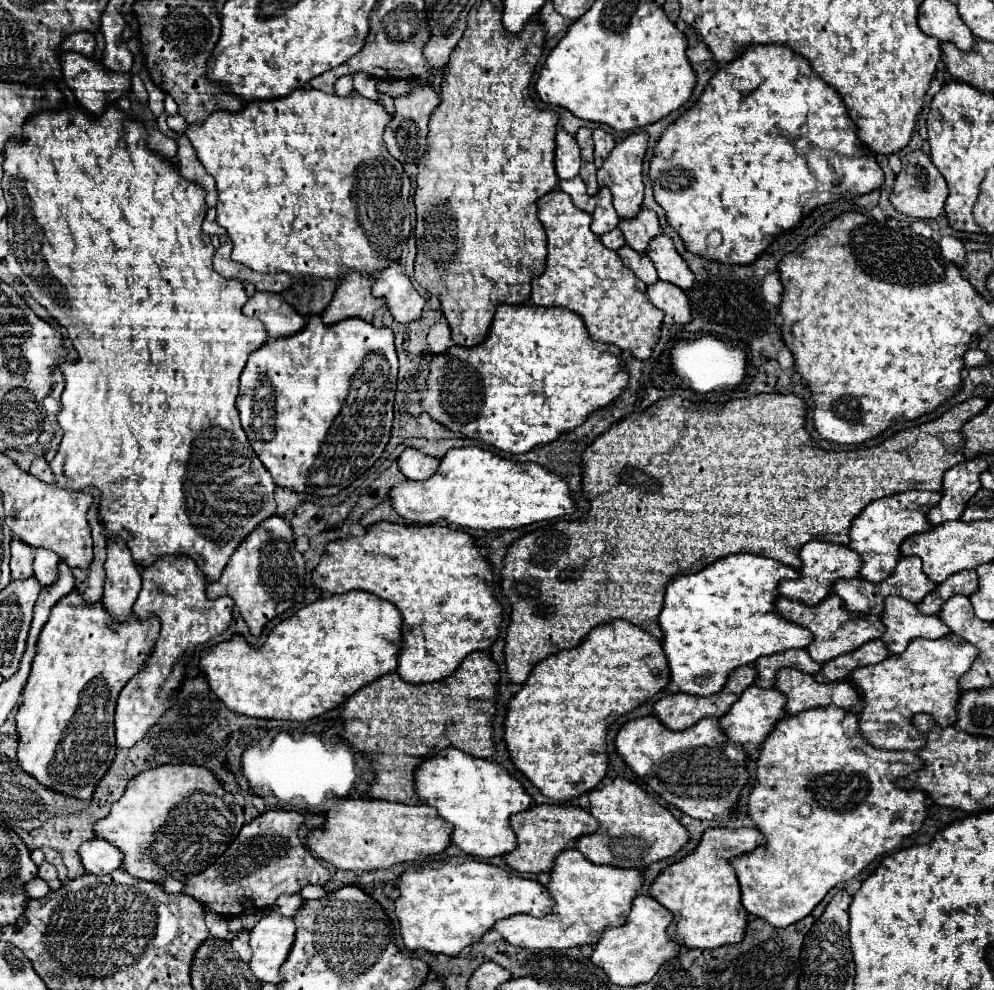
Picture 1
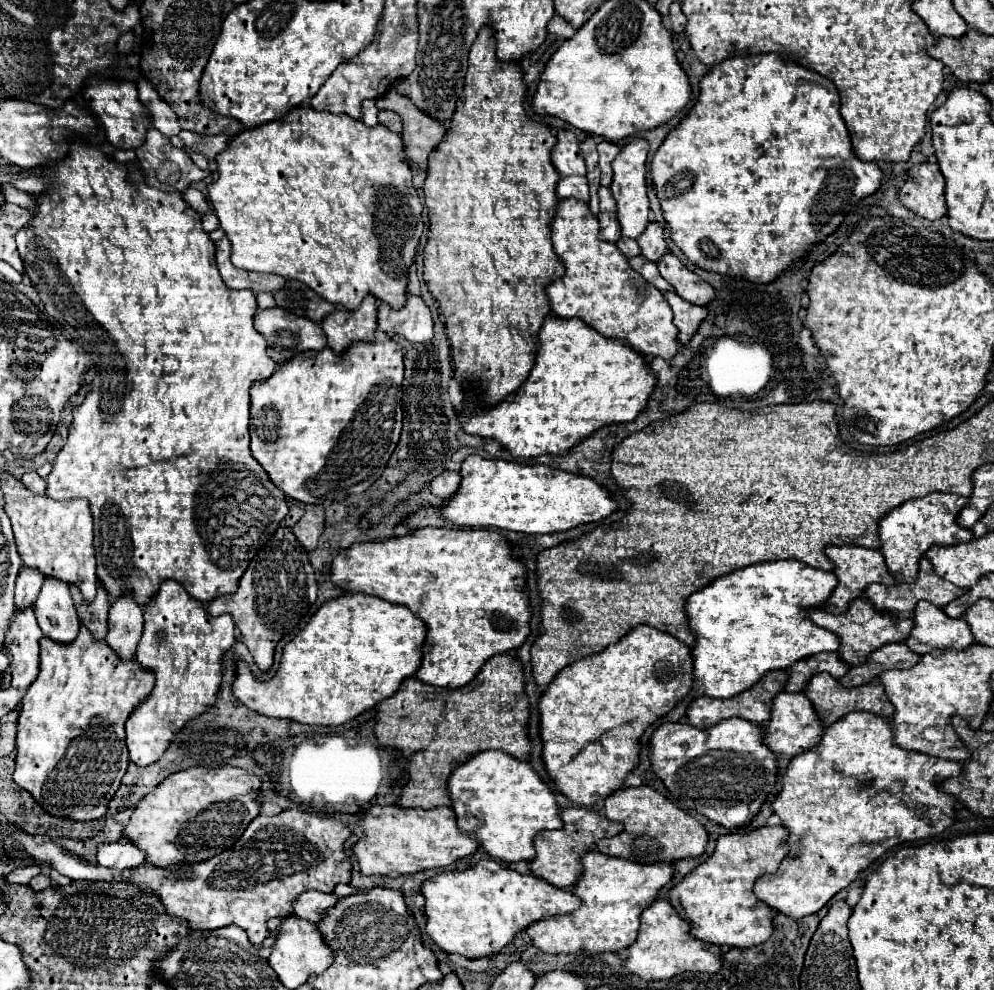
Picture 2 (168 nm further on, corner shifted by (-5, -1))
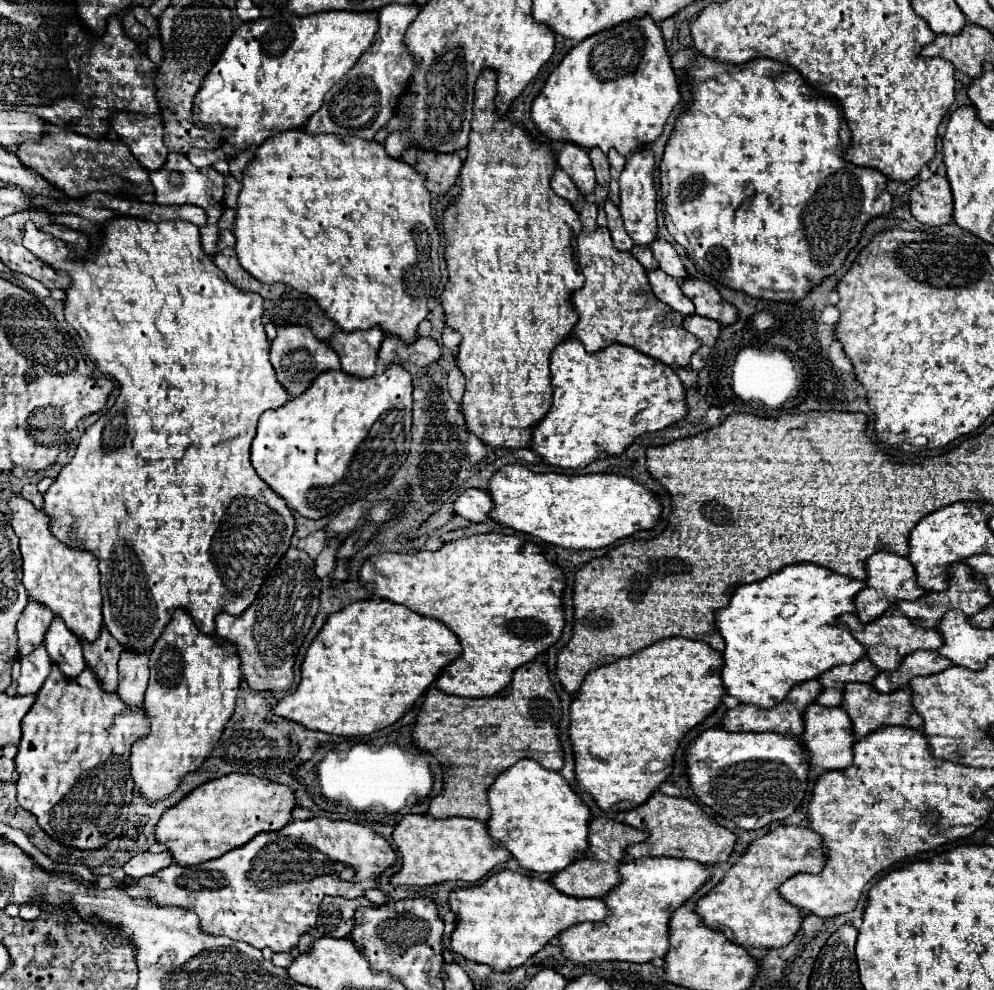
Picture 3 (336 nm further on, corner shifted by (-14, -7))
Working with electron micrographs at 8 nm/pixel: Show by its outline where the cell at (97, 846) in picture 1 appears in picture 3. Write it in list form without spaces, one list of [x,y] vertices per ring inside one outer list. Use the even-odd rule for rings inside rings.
[[[145,851],[145,853],[139,853],[139,855],[131,857],[121,869],[123,869],[125,875],[145,877],[145,875],[155,875],[157,871],[165,869],[171,863],[173,863],[173,859],[171,859],[171,855],[167,851],[161,851],[161,853]]]

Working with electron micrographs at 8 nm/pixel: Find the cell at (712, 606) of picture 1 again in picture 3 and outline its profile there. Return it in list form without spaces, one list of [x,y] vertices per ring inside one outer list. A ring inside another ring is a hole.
[[[787,565],[759,583],[741,585],[729,599],[729,605],[715,611],[715,627],[725,641],[721,681],[727,695],[737,697],[745,705],[767,709],[783,701],[795,683],[817,679],[835,665],[859,661],[865,655],[865,649],[851,637],[847,627],[837,625],[837,619],[843,613],[853,611],[853,599],[863,587],[865,581],[843,577],[819,565]]]

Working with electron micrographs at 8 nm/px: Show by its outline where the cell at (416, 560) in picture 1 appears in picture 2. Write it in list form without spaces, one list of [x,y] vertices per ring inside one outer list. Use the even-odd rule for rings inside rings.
[[[424,527],[414,531],[412,535],[406,537],[392,537],[392,539],[384,539],[384,541],[370,541],[370,543],[354,543],[352,547],[340,551],[332,563],[332,583],[338,585],[344,591],[350,593],[366,593],[366,595],[376,595],[380,599],[386,599],[390,603],[398,603],[408,607],[414,615],[418,615],[426,627],[428,627],[428,635],[426,635],[426,643],[424,643],[424,657],[422,657],[422,665],[416,673],[416,677],[426,683],[426,685],[436,685],[436,687],[448,687],[448,689],[456,689],[462,687],[466,683],[470,683],[478,671],[482,669],[482,665],[500,653],[518,649],[526,637],[530,635],[530,619],[532,619],[532,609],[530,609],[530,599],[528,599],[528,591],[526,591],[526,567],[514,557],[512,547],[508,543],[508,539],[504,535],[500,535],[498,531],[490,531],[490,529],[434,529],[434,527]]]

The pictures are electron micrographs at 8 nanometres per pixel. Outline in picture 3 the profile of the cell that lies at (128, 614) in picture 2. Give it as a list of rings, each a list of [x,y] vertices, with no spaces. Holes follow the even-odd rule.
[[[121,651],[119,657],[119,687],[117,693],[125,703],[143,705],[143,695],[149,681],[149,665],[147,655],[139,655],[137,651]]]

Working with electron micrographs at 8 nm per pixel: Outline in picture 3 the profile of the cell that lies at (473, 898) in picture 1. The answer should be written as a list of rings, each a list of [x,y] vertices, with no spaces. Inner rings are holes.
[[[509,869],[493,873],[485,883],[475,887],[457,887],[449,893],[449,907],[455,913],[455,929],[451,933],[451,949],[475,963],[485,963],[495,971],[507,971],[509,967],[523,965],[533,953],[537,953],[549,939],[553,939],[565,927],[581,921],[597,921],[609,915],[607,905],[601,899],[577,899],[559,893],[549,881],[539,881]]]

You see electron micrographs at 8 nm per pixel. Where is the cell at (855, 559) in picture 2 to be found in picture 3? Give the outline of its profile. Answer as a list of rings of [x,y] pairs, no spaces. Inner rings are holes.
[[[879,551],[875,555],[871,555],[865,563],[865,571],[867,571],[867,579],[865,579],[865,589],[861,589],[855,597],[855,615],[859,617],[859,621],[869,623],[871,619],[877,619],[889,605],[907,599],[907,601],[915,601],[919,599],[925,591],[919,589],[917,585],[917,577],[915,577],[915,569],[911,567],[911,563],[895,553],[887,553],[887,551]]]

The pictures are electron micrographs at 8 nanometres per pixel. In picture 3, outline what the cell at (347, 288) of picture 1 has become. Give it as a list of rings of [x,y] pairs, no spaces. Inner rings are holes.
[[[373,327],[369,331],[351,331],[351,333],[339,329],[327,343],[335,347],[343,371],[359,377],[371,377],[375,373],[381,341],[383,329]]]

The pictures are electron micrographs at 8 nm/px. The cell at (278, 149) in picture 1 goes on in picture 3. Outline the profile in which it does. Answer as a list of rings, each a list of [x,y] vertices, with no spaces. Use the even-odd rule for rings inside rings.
[[[289,129],[275,137],[269,137],[255,153],[253,161],[247,165],[241,181],[241,193],[237,199],[237,215],[233,223],[233,235],[237,239],[235,251],[241,267],[259,279],[261,283],[285,283],[301,293],[311,295],[317,299],[317,303],[327,311],[327,317],[331,317],[341,329],[353,331],[353,329],[371,329],[373,325],[381,325],[385,331],[399,335],[401,339],[409,341],[417,337],[417,325],[425,319],[429,313],[427,301],[435,297],[437,285],[441,281],[439,273],[439,233],[435,229],[435,221],[431,217],[431,197],[429,191],[423,185],[423,175],[419,175],[411,165],[407,165],[401,159],[389,157],[385,147],[377,141],[365,141],[359,137],[347,137],[347,143],[341,141],[337,135],[331,133],[319,133],[311,135],[303,129]]]

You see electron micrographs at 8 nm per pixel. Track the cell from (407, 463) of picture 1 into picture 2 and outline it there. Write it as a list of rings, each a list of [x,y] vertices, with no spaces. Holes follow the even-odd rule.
[[[446,471],[442,475],[438,475],[432,483],[430,483],[430,491],[440,497],[440,499],[450,499],[454,497],[454,493],[458,491],[458,485],[460,485],[460,473],[454,473],[454,471]]]

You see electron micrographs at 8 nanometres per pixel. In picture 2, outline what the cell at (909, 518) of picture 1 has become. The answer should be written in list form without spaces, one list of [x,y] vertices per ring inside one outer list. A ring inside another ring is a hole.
[[[930,493],[922,499],[910,499],[904,505],[892,509],[880,521],[880,541],[882,553],[888,565],[888,571],[896,579],[896,583],[910,583],[918,577],[918,561],[926,555],[926,551],[934,545],[956,545],[974,539],[970,529],[958,525],[958,513],[968,505],[968,497],[952,495],[952,493]]]

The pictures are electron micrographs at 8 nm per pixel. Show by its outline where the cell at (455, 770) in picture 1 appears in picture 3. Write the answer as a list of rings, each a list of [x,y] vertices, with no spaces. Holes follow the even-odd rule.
[[[519,759],[499,773],[487,789],[487,801],[491,807],[491,817],[487,819],[489,837],[503,845],[527,871],[553,875],[583,857],[589,847],[589,809],[559,773],[539,767],[537,761]]]

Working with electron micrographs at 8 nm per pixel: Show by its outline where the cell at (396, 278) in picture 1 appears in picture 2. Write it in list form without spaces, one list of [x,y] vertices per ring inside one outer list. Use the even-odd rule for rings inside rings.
[[[408,295],[406,307],[400,311],[394,311],[386,303],[380,303],[378,329],[404,337],[414,345],[426,343],[432,339],[432,313],[424,301],[414,295]]]

